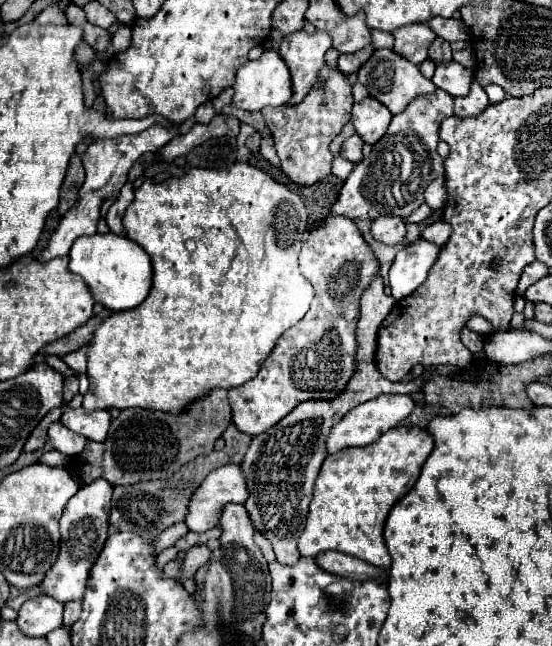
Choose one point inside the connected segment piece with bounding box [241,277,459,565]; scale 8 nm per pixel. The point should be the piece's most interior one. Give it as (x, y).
(281, 465)

